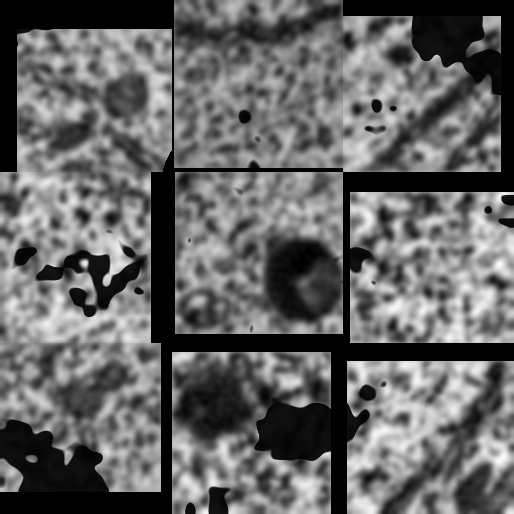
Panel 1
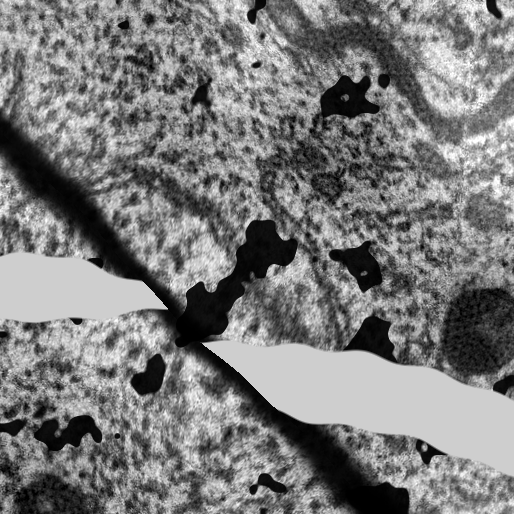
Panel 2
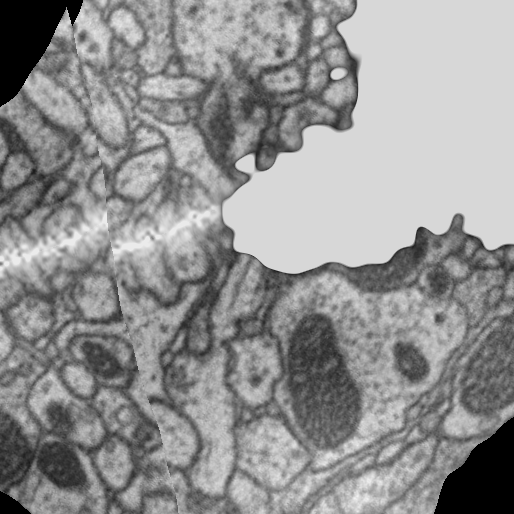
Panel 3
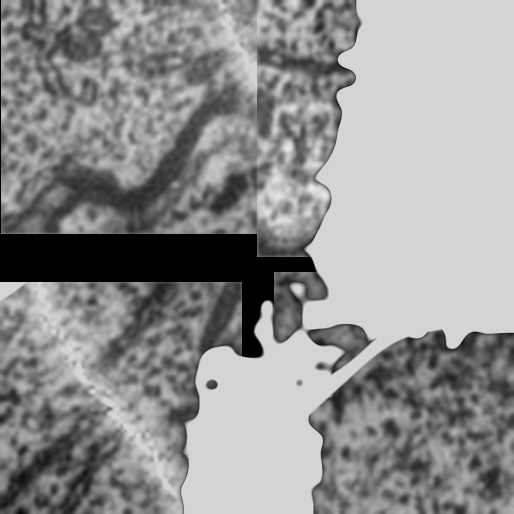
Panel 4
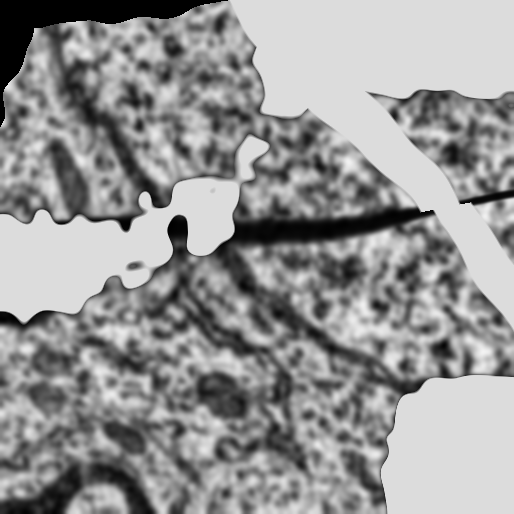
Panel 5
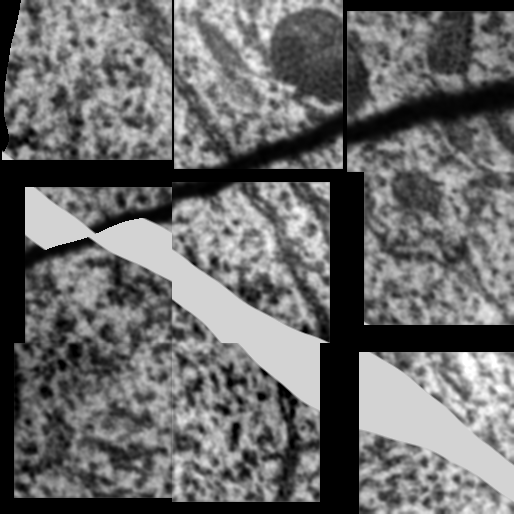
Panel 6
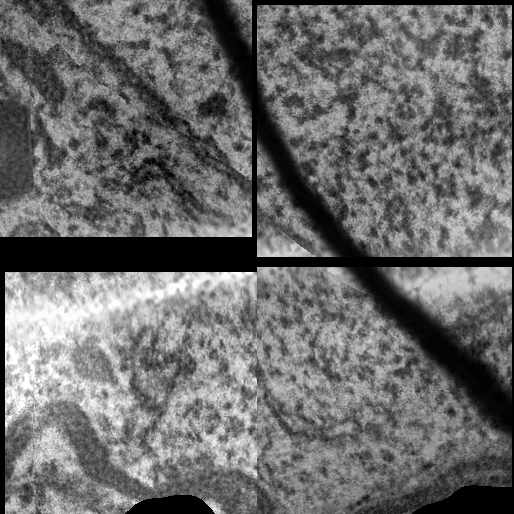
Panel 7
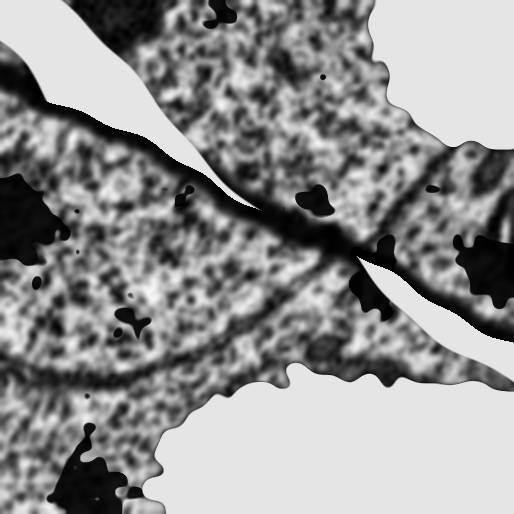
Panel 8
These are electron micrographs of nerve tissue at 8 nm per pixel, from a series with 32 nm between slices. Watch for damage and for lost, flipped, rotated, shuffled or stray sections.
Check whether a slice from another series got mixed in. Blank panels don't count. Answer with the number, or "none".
3

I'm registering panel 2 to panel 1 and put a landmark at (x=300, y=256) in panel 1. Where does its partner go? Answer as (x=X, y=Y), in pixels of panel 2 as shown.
(x=475, y=354)

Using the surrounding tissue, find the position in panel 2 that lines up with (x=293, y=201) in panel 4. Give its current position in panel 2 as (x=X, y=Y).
(x=16, y=31)

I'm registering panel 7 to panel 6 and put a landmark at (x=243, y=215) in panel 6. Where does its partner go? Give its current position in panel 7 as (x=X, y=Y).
(x=239, y=145)

